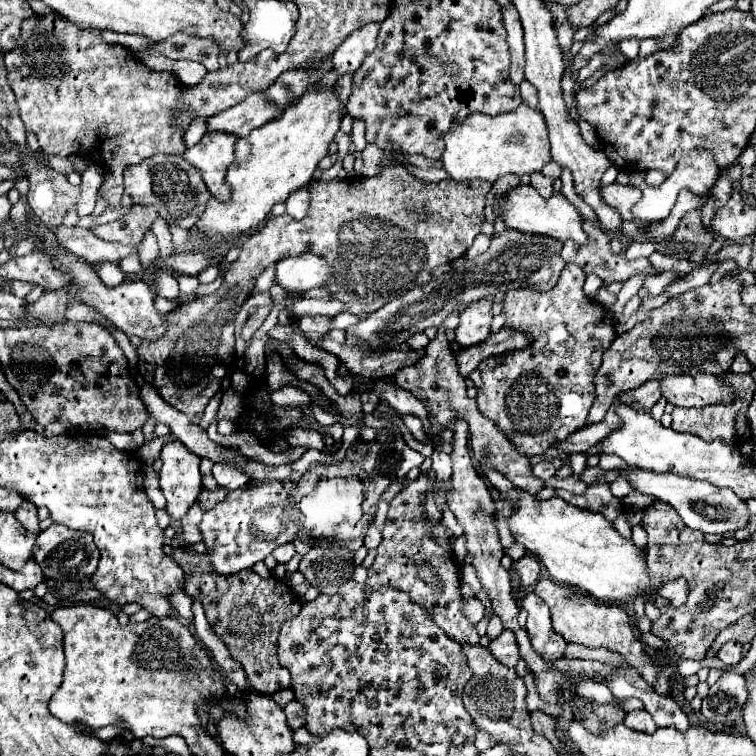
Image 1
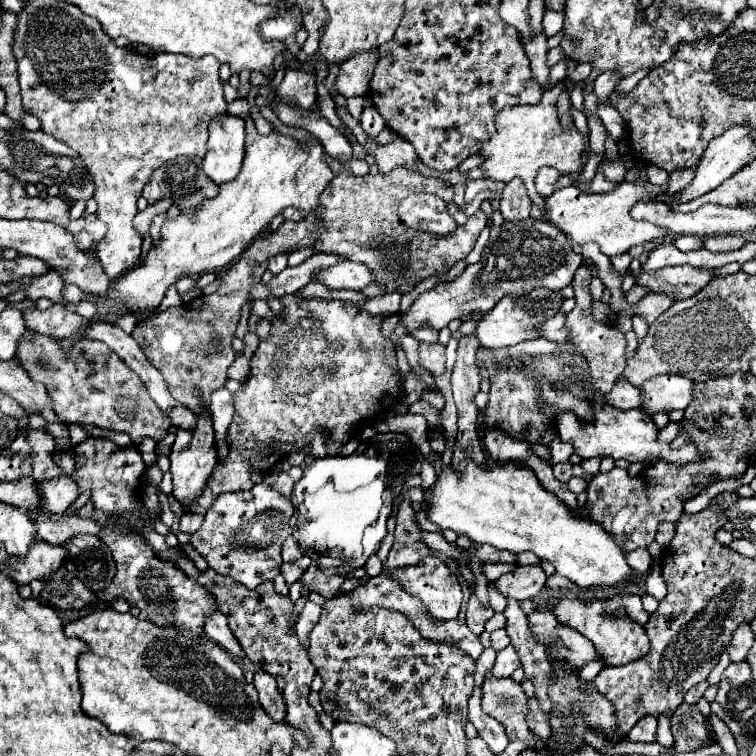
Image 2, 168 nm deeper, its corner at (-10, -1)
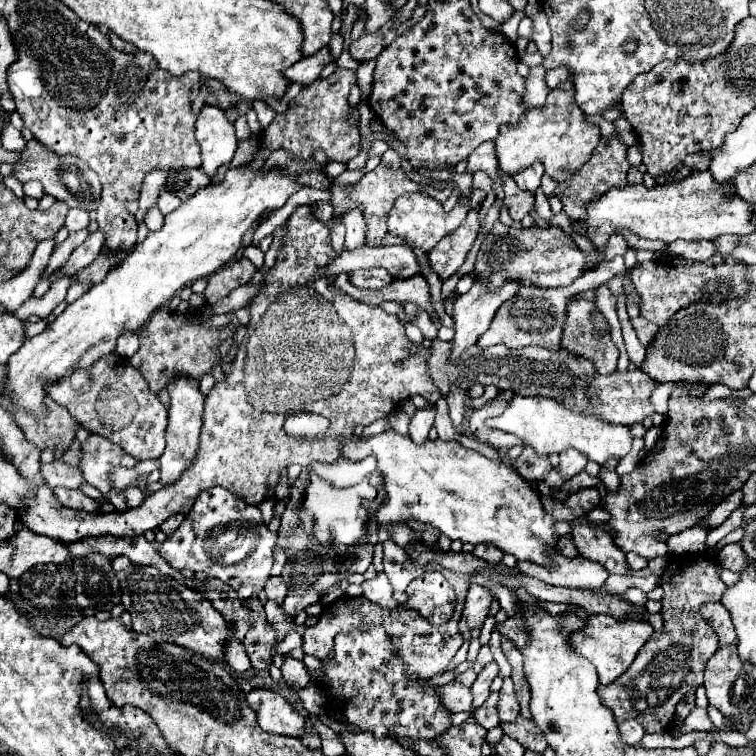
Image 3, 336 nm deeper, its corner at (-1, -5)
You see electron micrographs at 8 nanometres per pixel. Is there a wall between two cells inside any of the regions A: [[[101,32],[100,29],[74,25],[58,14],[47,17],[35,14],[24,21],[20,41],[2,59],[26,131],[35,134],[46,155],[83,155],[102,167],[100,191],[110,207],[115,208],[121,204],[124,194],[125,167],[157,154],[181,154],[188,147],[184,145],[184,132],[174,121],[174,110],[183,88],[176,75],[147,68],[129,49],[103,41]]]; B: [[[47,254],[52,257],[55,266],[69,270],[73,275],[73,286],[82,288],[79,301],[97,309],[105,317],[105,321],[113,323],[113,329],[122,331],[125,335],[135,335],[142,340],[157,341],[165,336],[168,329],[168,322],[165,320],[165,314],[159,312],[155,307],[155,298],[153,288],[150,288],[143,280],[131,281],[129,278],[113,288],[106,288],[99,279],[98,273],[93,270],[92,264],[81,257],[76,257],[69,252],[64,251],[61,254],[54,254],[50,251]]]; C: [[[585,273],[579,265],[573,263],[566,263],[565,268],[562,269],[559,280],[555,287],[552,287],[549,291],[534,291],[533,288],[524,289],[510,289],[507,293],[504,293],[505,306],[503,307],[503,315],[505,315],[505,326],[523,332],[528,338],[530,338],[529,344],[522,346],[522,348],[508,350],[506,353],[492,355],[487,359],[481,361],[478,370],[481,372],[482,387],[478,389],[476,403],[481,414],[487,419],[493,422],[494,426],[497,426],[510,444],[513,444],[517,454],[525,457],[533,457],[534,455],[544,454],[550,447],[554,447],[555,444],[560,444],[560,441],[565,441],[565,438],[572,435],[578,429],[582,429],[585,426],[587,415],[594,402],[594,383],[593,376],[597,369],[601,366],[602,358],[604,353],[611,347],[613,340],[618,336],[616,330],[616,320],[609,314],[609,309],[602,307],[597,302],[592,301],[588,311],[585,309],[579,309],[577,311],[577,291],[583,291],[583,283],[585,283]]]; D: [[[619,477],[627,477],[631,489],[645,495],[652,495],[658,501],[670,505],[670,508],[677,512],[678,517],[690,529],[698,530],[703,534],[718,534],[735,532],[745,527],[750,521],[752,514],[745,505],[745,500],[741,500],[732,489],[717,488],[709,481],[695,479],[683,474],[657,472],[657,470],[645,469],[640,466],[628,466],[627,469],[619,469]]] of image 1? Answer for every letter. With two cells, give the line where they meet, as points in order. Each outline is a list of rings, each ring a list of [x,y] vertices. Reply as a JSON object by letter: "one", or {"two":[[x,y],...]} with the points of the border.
{"A":"one","B":"one","C":"one","D":"one"}

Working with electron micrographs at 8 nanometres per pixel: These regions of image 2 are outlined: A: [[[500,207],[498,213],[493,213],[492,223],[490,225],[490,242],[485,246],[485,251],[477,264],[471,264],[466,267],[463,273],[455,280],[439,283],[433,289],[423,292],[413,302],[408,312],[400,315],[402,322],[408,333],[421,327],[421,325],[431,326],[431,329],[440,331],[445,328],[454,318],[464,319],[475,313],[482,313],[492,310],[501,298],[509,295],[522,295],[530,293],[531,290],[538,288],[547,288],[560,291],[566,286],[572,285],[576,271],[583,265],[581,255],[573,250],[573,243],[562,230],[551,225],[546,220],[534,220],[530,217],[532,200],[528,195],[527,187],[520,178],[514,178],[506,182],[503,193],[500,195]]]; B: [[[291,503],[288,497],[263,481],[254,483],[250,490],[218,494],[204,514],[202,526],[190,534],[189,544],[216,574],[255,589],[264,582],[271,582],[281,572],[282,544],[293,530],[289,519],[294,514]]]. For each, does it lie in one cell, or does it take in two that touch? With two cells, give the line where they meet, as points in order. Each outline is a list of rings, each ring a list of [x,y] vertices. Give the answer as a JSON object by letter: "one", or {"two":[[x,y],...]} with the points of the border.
{"A":{"two":[[497,213],[511,221],[529,217]]},"B":"one"}

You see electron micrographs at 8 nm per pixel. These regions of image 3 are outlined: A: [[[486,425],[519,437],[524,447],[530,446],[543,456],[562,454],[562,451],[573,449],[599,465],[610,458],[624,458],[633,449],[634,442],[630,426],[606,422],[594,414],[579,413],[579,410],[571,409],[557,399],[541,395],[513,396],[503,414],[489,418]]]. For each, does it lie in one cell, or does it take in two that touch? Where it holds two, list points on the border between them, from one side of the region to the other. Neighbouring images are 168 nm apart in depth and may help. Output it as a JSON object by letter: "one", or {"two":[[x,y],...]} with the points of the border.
{"A":"one"}

